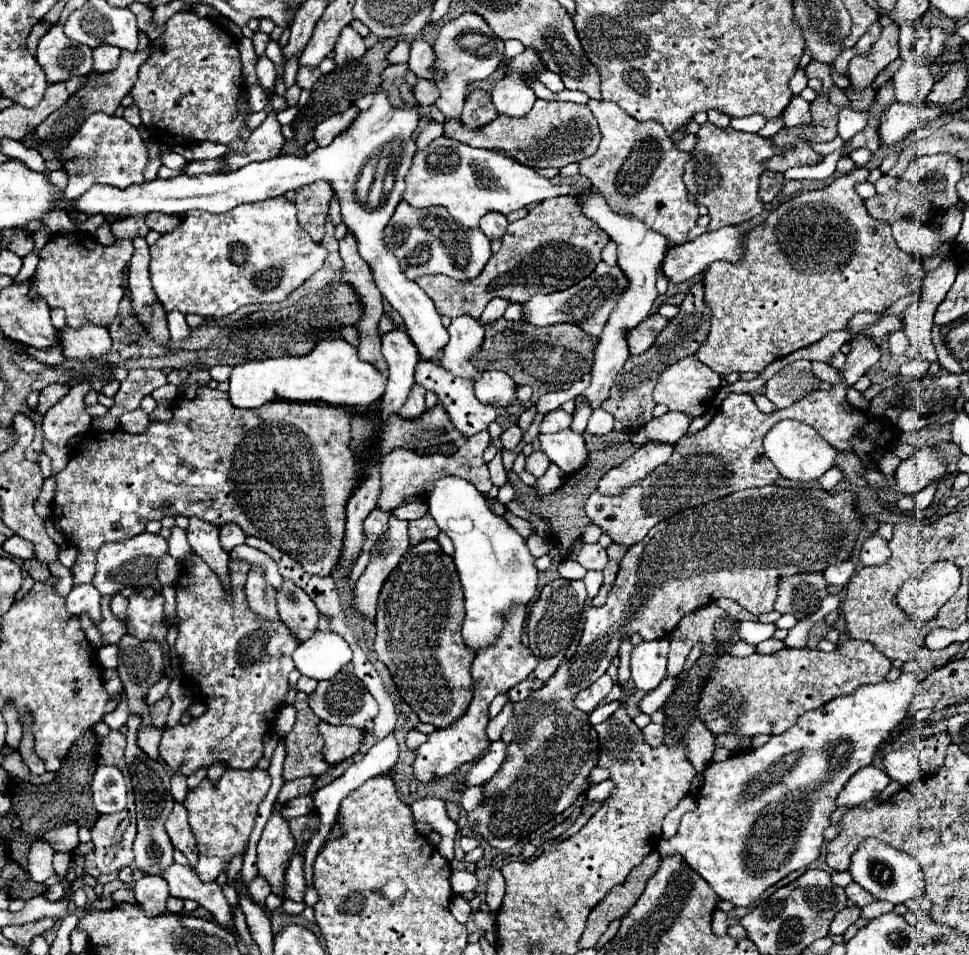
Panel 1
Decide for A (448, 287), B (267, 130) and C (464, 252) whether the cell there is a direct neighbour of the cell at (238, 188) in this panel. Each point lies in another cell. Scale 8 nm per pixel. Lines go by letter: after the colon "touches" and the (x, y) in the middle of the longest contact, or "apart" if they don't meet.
A: touches (429, 297)
B: touches (252, 162)
C: touches (391, 249)

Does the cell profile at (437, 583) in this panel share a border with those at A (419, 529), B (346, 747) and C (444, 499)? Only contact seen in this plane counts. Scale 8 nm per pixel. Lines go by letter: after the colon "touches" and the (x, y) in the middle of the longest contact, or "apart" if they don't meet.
A: touches (422, 540)
B: apart
C: touches (464, 606)

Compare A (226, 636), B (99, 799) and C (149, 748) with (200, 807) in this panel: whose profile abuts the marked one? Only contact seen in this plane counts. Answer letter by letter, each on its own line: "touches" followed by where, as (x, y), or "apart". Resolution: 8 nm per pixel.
A: touches (241, 769)
B: apart
C: apart

